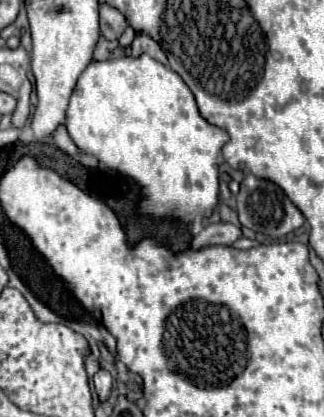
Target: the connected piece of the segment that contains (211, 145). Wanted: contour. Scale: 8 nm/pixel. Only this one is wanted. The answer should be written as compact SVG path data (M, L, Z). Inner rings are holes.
M123 55L117 59L89 63L69 99L65 127L81 151L95 155L101 165L129 175L141 185L143 201L139 207L143 215L159 219L173 217L191 223L199 211L211 215L215 209L219 193L217 157L229 135L199 115L195 97L185 81L151 55Z

